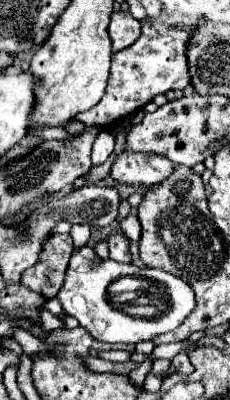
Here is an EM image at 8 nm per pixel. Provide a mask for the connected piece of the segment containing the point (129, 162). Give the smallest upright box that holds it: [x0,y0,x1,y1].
[111,153,175,185]

